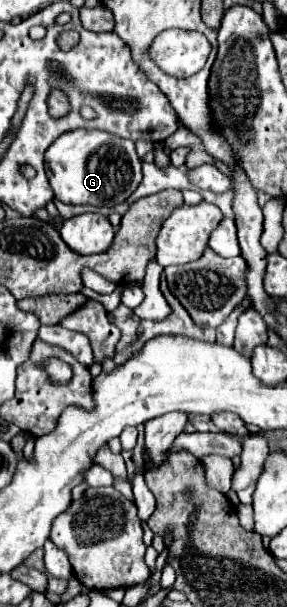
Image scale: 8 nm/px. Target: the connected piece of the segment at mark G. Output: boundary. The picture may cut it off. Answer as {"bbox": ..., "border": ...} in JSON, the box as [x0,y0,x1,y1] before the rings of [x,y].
{"bbox":[46,129,142,207],"border":[[[74,129],[64,133],[46,151],[46,171],[54,197],[72,205],[106,205],[114,207],[126,201],[142,181],[142,163],[134,143],[98,129]]]}

